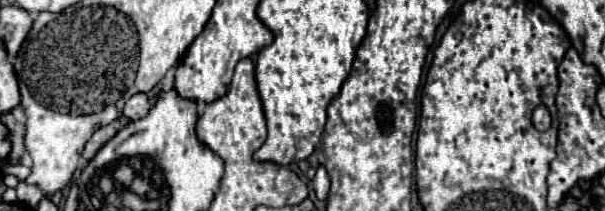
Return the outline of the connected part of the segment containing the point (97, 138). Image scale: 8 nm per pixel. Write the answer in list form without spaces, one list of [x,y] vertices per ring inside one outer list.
[[[120,116],[120,118],[116,118],[114,122],[110,122],[108,126],[102,126],[102,128],[98,128],[94,134],[92,134],[92,138],[86,142],[86,146],[84,146],[84,152],[82,152],[82,156],[86,158],[86,160],[92,160],[94,158],[94,154],[120,130],[120,128],[124,128],[126,124],[128,124],[130,120],[126,118],[126,116]]]

